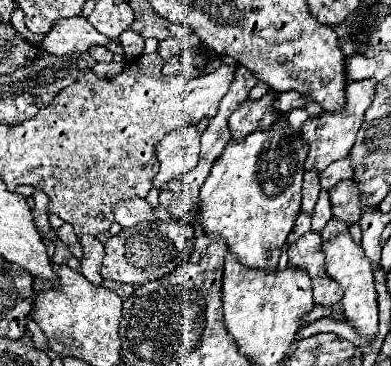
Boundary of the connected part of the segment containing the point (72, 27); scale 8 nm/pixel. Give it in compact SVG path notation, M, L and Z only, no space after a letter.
M77 16L55 22L53 30L49 30L49 34L45 34L41 44L35 44L35 48L37 56L43 54L63 56L63 54L79 54L95 44L105 46L109 42L111 40L99 34L83 16Z

